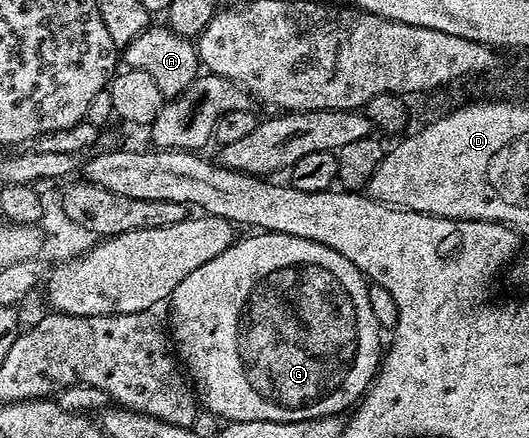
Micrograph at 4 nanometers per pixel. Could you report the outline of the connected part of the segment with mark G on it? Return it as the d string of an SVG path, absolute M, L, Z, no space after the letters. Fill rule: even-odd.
M260 230L255 234L244 235L233 240L229 248L222 250L222 254L218 254L218 258L210 258L210 262L206 262L206 266L198 266L198 270L194 270L194 274L186 274L186 278L182 278L182 282L178 282L178 286L170 297L170 305L172 304L170 340L174 345L174 352L178 357L179 363L186 369L187 375L194 385L194 391L198 397L199 403L203 405L203 407L205 404L214 415L221 416L221 421L224 422L231 422L233 420L237 420L238 422L254 422L255 420L265 420L266 422L302 422L310 418L339 416L345 413L347 411L345 409L348 407L348 409L351 409L353 405L364 396L368 388L371 387L373 380L376 379L376 374L382 359L382 344L380 348L380 335L382 335L382 329L378 321L374 318L374 310L370 310L370 298L368 297L369 281L366 279L363 272L359 272L359 270L357 270L357 268L355 268L346 258L342 258L342 254L338 254L338 250L330 250L330 246L322 246L318 242L310 242L306 238L294 238L290 234L282 234L281 232L266 232Z

